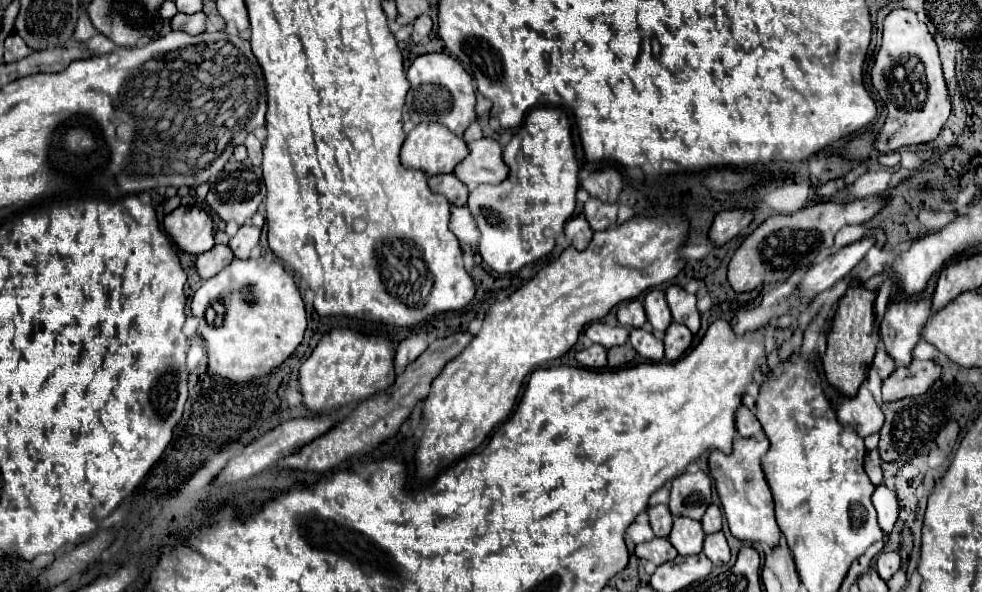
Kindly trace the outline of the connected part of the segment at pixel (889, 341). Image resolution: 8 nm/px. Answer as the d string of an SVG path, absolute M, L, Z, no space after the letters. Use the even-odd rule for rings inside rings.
M899 298L899 302L893 300L889 304L881 322L881 338L887 354L897 366L907 366L913 360L911 352L921 340L921 332L929 316L929 298L911 298L911 302L903 302L903 298Z

